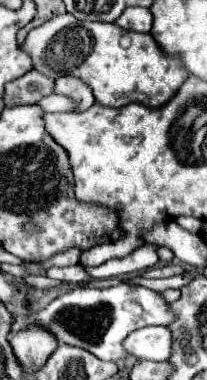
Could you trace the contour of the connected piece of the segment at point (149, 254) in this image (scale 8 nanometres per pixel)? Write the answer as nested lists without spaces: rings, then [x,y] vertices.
[[[144,244],[120,260],[108,260],[102,266],[98,266],[94,270],[86,270],[86,272],[92,278],[112,278],[112,276],[126,276],[126,274],[134,274],[140,270],[152,268],[156,262],[158,262],[156,246]]]

